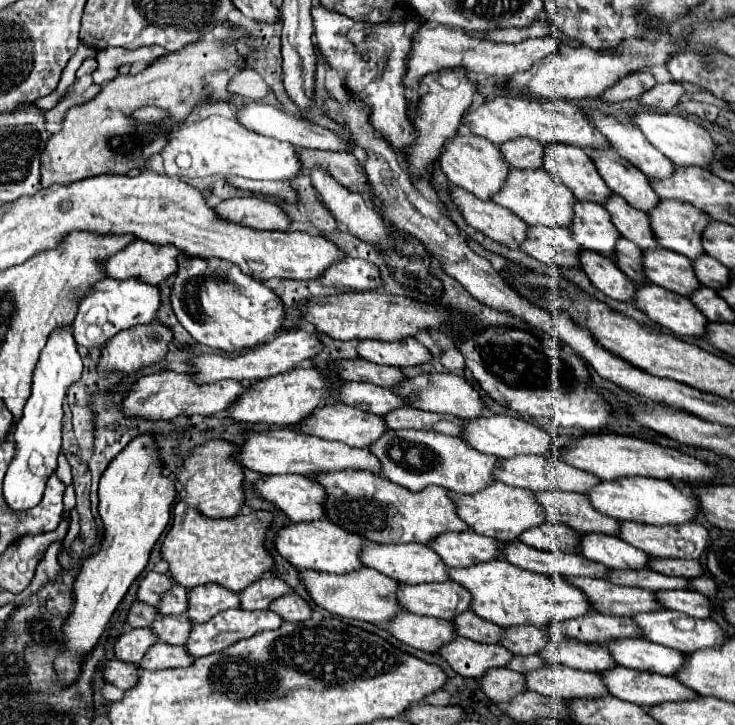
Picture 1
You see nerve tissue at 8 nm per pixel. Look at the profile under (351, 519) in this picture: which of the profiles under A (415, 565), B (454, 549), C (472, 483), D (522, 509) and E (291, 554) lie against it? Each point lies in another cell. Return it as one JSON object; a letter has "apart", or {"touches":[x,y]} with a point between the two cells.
{"A":{"touches":[396,543]},"B":{"touches":[446,531]},"C":{"touches":[411,490]},"D":{"touches":[457,514]},"E":{"touches":[344,529]}}

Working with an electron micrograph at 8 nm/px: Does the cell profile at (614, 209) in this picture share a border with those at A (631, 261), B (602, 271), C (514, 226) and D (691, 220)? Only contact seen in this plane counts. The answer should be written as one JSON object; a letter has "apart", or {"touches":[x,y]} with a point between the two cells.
{"A":{"touches":[632,242]},"B":"apart","C":"apart","D":{"touches":[651,231]}}

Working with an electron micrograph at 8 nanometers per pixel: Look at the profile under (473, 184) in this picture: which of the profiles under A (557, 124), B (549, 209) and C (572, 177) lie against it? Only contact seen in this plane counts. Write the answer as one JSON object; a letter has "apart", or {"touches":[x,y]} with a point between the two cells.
{"A":{"touches":[485,139]},"B":{"touches":[502,185]},"C":"apart"}

